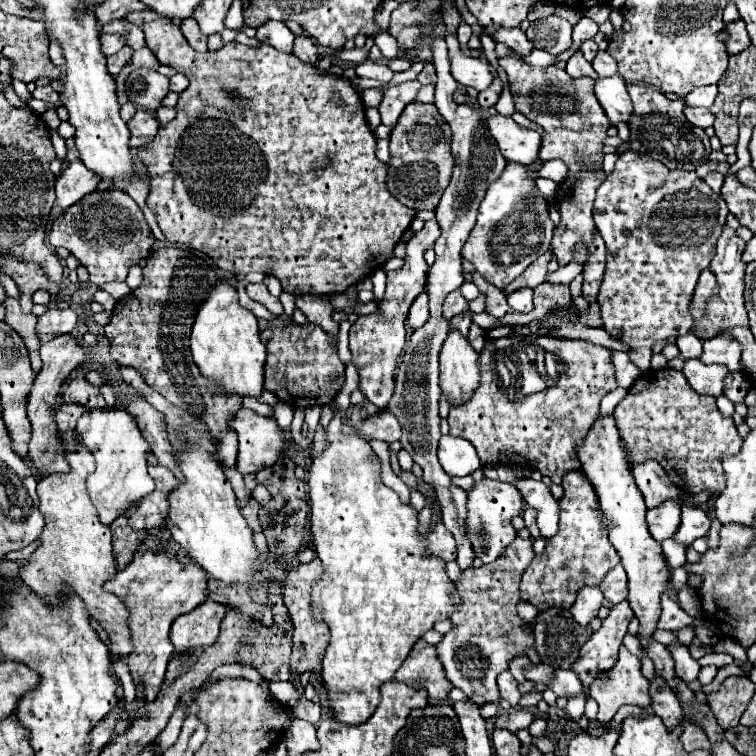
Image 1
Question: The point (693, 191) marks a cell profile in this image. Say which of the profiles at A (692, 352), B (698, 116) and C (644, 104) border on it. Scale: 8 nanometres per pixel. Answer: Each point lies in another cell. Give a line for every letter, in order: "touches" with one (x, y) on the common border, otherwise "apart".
A: touches (684, 334)
B: apart
C: touches (659, 161)

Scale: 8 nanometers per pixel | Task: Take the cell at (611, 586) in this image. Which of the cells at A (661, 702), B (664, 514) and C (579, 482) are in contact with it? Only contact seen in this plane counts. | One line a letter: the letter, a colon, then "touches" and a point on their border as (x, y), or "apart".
A: apart
B: apart
C: touches (607, 572)

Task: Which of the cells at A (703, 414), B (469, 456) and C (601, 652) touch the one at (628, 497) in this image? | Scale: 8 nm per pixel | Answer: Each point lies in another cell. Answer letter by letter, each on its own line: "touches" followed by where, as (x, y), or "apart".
A: touches (622, 442)
B: apart
C: touches (630, 607)

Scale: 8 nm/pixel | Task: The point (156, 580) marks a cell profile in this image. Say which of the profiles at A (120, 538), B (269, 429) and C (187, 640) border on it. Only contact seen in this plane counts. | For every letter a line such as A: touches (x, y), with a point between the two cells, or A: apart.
A: touches (133, 556)
B: apart
C: touches (179, 616)

